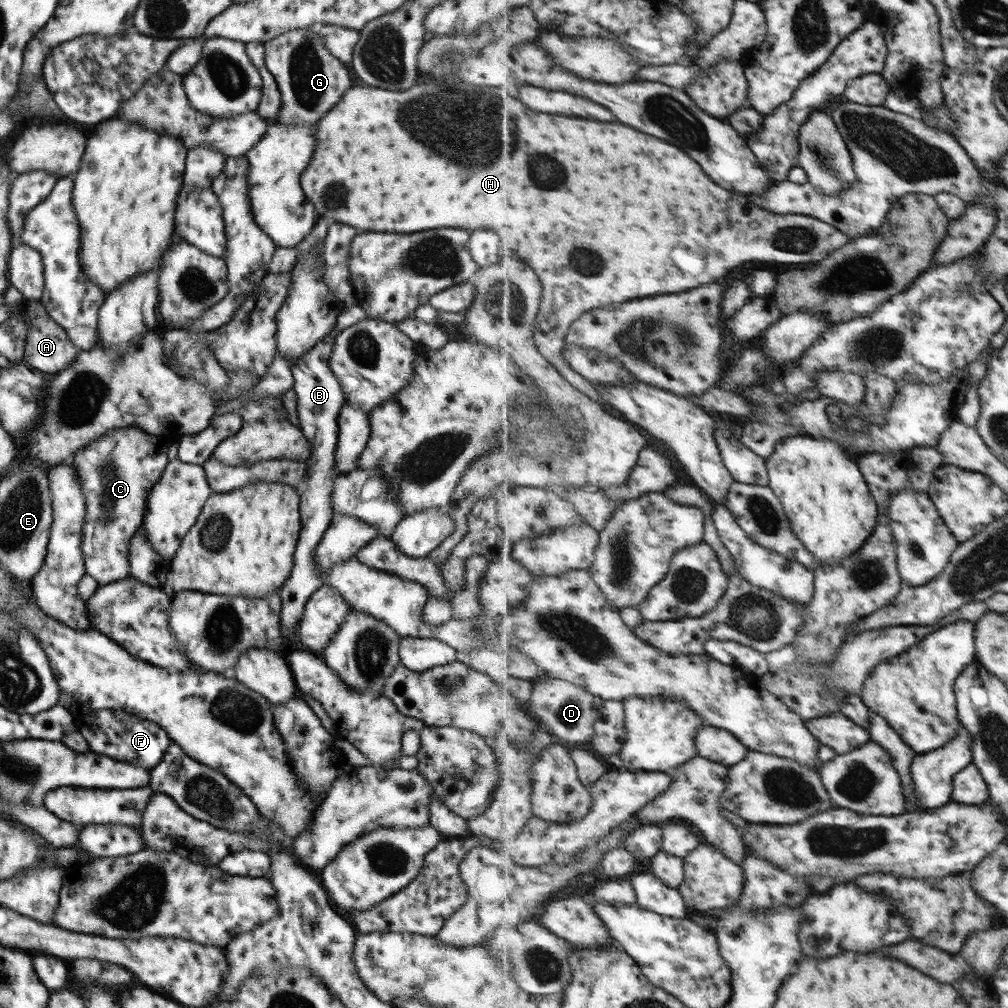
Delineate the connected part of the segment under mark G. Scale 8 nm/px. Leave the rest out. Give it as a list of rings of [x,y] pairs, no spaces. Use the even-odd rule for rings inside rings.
[[[314,27],[288,30],[262,45],[264,65],[273,76],[280,94],[280,107],[274,122],[311,124],[319,120],[321,114],[327,112],[351,86],[351,78],[344,63],[328,53]]]

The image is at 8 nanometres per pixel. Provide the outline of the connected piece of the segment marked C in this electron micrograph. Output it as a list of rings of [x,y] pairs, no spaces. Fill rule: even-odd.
[[[122,427],[101,435],[71,458],[75,478],[85,497],[85,516],[79,545],[84,562],[84,574],[93,578],[98,586],[120,581],[128,576],[130,538],[142,524],[146,496],[163,473],[167,464],[167,450],[172,442],[173,434],[149,435],[137,427]]]

